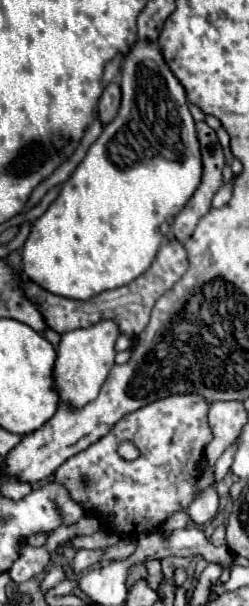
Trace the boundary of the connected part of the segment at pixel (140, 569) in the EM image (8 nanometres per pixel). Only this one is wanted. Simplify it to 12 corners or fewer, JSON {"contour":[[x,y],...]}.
{"contour":[[134,564],[128,568],[126,578],[128,588],[138,580],[146,578],[144,564]]}

